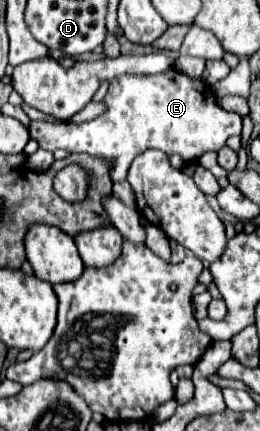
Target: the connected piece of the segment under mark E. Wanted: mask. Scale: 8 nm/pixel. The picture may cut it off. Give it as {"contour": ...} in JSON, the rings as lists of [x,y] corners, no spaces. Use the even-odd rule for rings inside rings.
{"contour":[[[176,69],[146,77],[118,77],[110,83],[110,91],[102,103],[106,105],[106,111],[80,125],[32,121],[30,137],[34,137],[46,151],[64,149],[68,153],[114,159],[112,179],[126,181],[132,161],[142,151],[158,149],[166,155],[180,155],[184,161],[196,161],[208,151],[220,151],[228,137],[242,133],[242,117],[224,111],[206,81],[190,79]]]}

